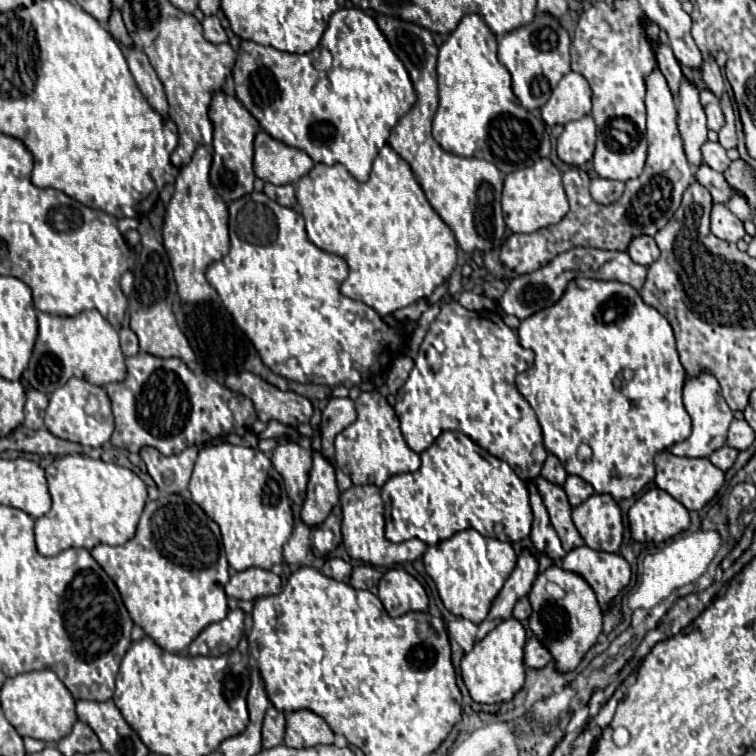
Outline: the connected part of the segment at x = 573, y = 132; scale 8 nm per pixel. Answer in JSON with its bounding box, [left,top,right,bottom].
[557,115,595,165]

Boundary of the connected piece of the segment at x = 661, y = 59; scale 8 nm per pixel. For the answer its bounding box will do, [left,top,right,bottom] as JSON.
[657,45,683,101]

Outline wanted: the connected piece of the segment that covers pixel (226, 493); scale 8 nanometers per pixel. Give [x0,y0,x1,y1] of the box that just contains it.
[189,443,293,571]

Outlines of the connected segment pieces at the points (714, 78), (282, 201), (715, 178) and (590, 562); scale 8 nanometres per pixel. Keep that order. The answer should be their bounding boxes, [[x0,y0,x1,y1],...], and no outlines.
[[703,57,723,97],[265,183,297,207],[695,165,735,203],[561,545,631,613]]

